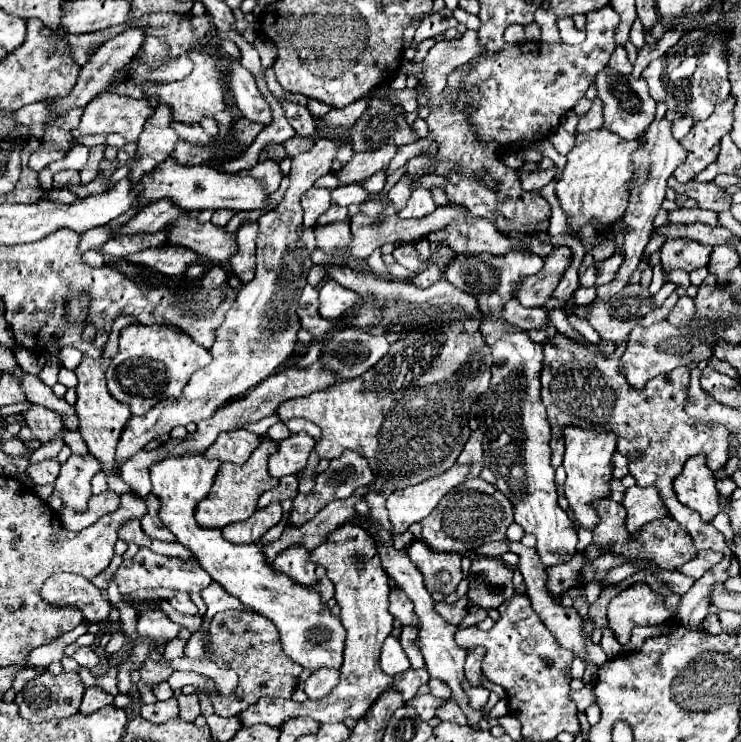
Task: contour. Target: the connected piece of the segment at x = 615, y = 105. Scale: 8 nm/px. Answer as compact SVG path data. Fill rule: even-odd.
M605 66L605 70L601 70L595 76L593 86L597 88L597 98L603 102L603 118L605 118L603 126L607 130L613 130L615 134L619 134L625 140L633 140L649 128L649 124L653 122L653 116L655 116L655 100L647 92L645 78L635 80L631 74L621 76L621 74L609 72L609 66Z

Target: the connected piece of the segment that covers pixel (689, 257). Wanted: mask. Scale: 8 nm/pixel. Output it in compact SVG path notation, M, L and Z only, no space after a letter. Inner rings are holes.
M665 240L661 246L661 268L665 274L673 270L693 272L707 266L713 248L705 248L693 240Z

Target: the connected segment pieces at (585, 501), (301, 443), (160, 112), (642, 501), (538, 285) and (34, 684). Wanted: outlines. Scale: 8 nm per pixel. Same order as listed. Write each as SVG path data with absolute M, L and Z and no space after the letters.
M565 428L563 432L565 440L565 456L563 466L567 472L565 482L565 496L569 500L569 506L575 510L577 524L583 528L593 528L599 518L595 510L591 508L591 502L595 498L605 498L609 494L609 480L611 480L611 454L615 452L617 436L613 432L595 432L585 428Z
M291 434L289 438L277 442L277 452L269 458L269 474L275 478L283 478L287 474L297 474L305 468L307 456L315 440L307 434Z
M159 104L155 112L147 118L145 128L139 136L139 148L137 148L137 160L129 162L131 174L129 178L139 178L143 172L153 170L159 162L163 162L169 152L173 152L179 134L175 132L173 124L173 114L169 108Z
M631 486L625 490L625 498L621 504L627 510L625 526L627 526L629 536L635 536L643 524L669 516L669 512L667 512L665 504L661 502L659 492L655 488Z
M557 246L555 252L545 258L545 266L535 276L521 282L515 294L517 300L527 308L541 308L549 298L553 298L553 292L571 262L573 250L569 246Z
M37 668L41 676L27 682L21 692L17 692L15 702L19 704L19 714L29 722L43 722L51 718L67 718L79 712L81 696L85 692L85 686L81 684L77 672L61 672L59 676L53 676L51 672L45 672L45 668Z

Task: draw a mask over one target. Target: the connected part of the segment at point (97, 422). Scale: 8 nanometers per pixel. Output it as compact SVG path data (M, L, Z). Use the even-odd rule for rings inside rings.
M83 356L81 364L75 368L77 374L77 418L79 418L79 430L83 434L83 440L89 448L89 452L93 452L93 456L103 464L103 472L107 474L107 484L109 490L117 492L117 494L125 494L131 492L129 486L119 478L119 474L115 474L113 464L115 464L115 444L121 436L121 430L125 428L131 412L129 408L125 408L125 404L113 400L113 396L109 396L107 390L107 382L105 382L105 372L109 368L109 360L105 356L99 358L87 358Z

